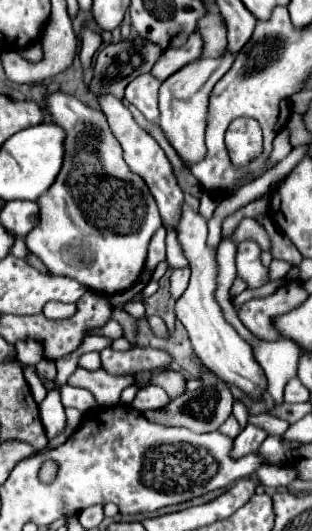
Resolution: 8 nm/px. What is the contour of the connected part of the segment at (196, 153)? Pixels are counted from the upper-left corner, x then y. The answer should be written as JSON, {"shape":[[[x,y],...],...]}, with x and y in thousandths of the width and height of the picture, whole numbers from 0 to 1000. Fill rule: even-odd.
{"shape":[[[724,98],[712,109],[635,109],[551,139],[513,162],[513,241],[551,279],[571,286],[577,301],[596,309],[628,309],[660,294],[654,245],[660,245],[660,211],[667,211],[667,181],[686,158],[718,143],[718,136],[744,124],[750,105]]]}

